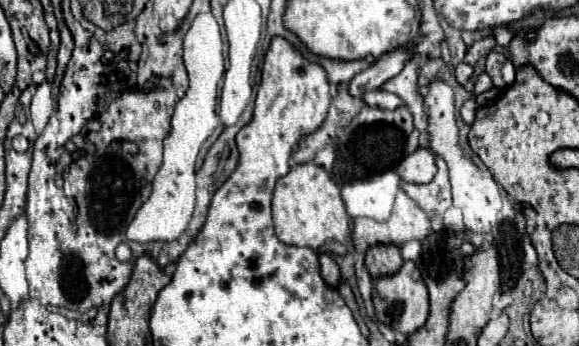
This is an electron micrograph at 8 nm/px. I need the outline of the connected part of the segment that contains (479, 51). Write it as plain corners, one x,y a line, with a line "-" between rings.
491,36
475,42
467,50
464,57
464,62
470,64
471,66
474,66
478,60
487,56
487,54
492,51
495,45
495,39

